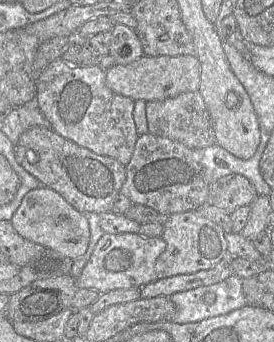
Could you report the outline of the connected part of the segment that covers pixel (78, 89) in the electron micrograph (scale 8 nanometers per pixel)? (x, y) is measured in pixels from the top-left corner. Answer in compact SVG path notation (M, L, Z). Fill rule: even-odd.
M61 58L51 62L36 81L36 97L38 109L50 122L51 128L62 137L89 149L90 151L117 160L127 165L134 152L138 138L133 110L135 102L129 97L114 93L106 85L106 70L98 65L89 67L72 66Z

